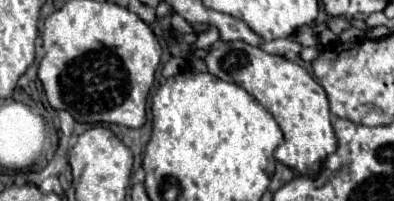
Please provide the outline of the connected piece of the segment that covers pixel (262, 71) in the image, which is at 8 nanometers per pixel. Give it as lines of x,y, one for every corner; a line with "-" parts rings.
216,41
204,61
212,75
244,87
264,109
274,115
285,139
276,149
275,159
300,175
308,175
312,179
318,177
326,157
338,149
338,139
330,123
330,105
322,85
316,83
302,65
292,63
286,57
268,55
260,47
252,47
244,41

